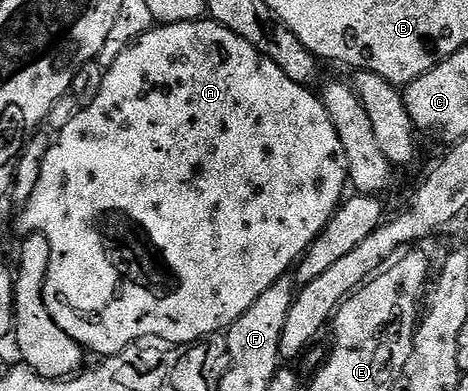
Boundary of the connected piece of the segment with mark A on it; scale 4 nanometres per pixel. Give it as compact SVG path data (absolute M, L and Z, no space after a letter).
M209 19L177 21L171 25L162 23L148 30L146 34L127 47L111 69L105 70L100 93L95 98L89 98L87 104L83 104L79 108L76 116L66 127L57 130L50 149L46 152L45 159L42 160L36 187L25 202L26 210L22 213L22 229L23 234L42 233L50 241L52 259L44 283L44 303L47 304L52 319L62 331L66 331L78 345L82 346L83 350L90 352L91 349L94 353L102 353L98 355L119 353L145 337L168 341L171 345L188 345L209 339L219 331L229 329L230 324L236 319L240 319L240 315L244 315L244 311L248 311L248 307L252 307L252 303L256 303L256 299L260 299L260 295L264 295L264 291L268 291L268 287L272 287L280 278L287 276L295 268L296 262L305 253L306 248L317 239L320 231L324 231L326 224L334 218L334 213L344 200L344 194L347 192L345 189L348 189L350 172L344 155L344 143L340 143L340 135L336 135L336 127L332 127L332 119L328 119L328 111L322 106L321 96L313 88L300 83L292 83L292 79L288 79L288 75L284 75L284 71L280 71L280 67L276 63L272 63L272 59L262 57L260 51L256 51L256 47L252 47L252 43L240 39L240 35L228 31L228 27L218 25Z

